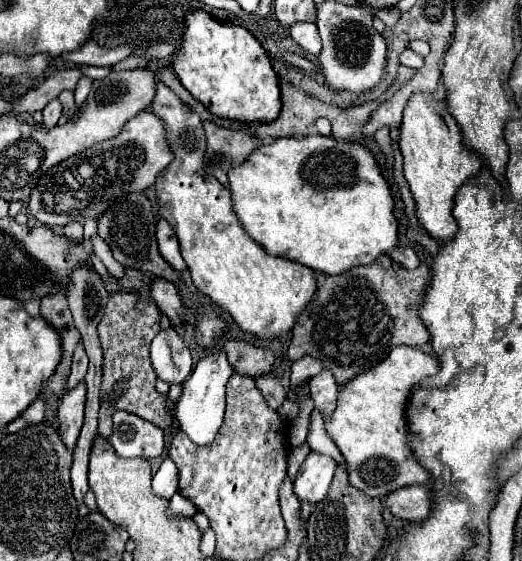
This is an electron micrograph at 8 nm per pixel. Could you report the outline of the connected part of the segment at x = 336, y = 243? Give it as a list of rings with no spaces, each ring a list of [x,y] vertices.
[[[325,136],[279,138],[255,148],[247,162],[229,170],[229,190],[233,212],[245,232],[265,246],[267,252],[301,262],[323,274],[343,274],[355,266],[367,266],[397,244],[397,220],[393,216],[393,198],[387,180],[381,176],[375,158],[361,146],[337,142]]]

